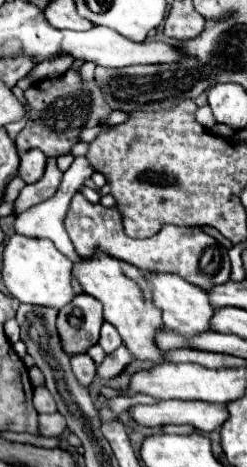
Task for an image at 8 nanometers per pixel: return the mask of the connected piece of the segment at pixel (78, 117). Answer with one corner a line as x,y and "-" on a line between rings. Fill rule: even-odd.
67,71
57,79
39,81
39,85
33,83
29,89
25,89
25,99
29,107
27,125
17,135
17,147
21,153
37,147
47,157
65,155
79,141
79,133
83,129
99,125
111,113
107,103
103,103
99,85
95,81
81,81
77,71

